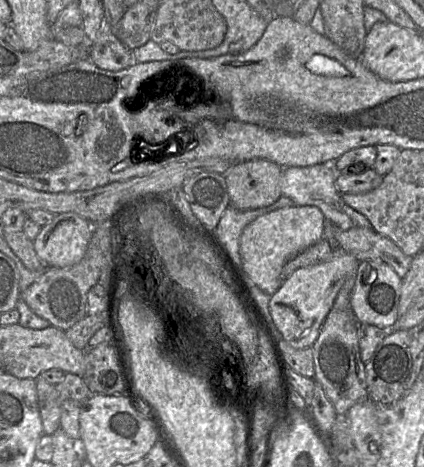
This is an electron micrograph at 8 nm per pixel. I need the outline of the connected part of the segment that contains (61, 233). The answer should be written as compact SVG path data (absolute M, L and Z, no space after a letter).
M64 212L41 227L33 244L46 267L64 268L82 260L91 236L92 224L88 220L74 212Z

